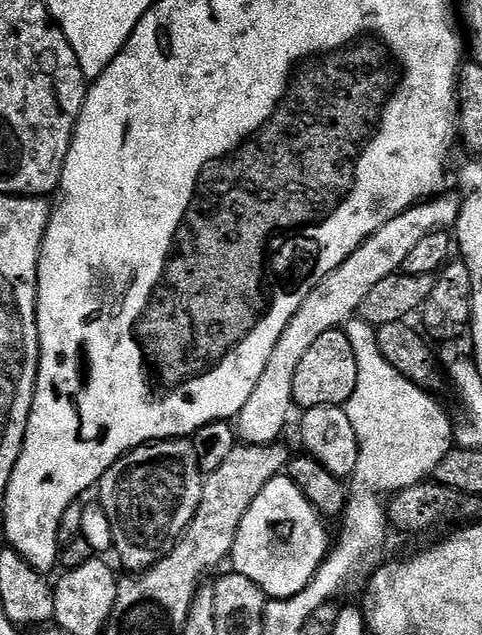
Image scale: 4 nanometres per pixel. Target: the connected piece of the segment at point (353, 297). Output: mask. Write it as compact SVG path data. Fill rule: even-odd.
M438 195L412 205L395 219L383 223L379 231L375 231L360 245L350 257L343 259L335 271L326 275L319 287L303 299L303 307L295 311L291 323L287 323L287 331L279 335L279 343L275 343L275 351L267 359L267 367L263 367L263 375L259 375L259 383L255 383L255 391L251 391L251 399L243 403L243 411L235 419L235 429L240 440L246 445L272 445L285 429L289 421L289 409L293 404L293 383L295 370L299 367L303 355L327 331L342 328L360 310L363 299L371 287L376 287L381 280L404 266L407 254L427 235L449 231L456 226L457 216L461 214L461 201L458 198Z

